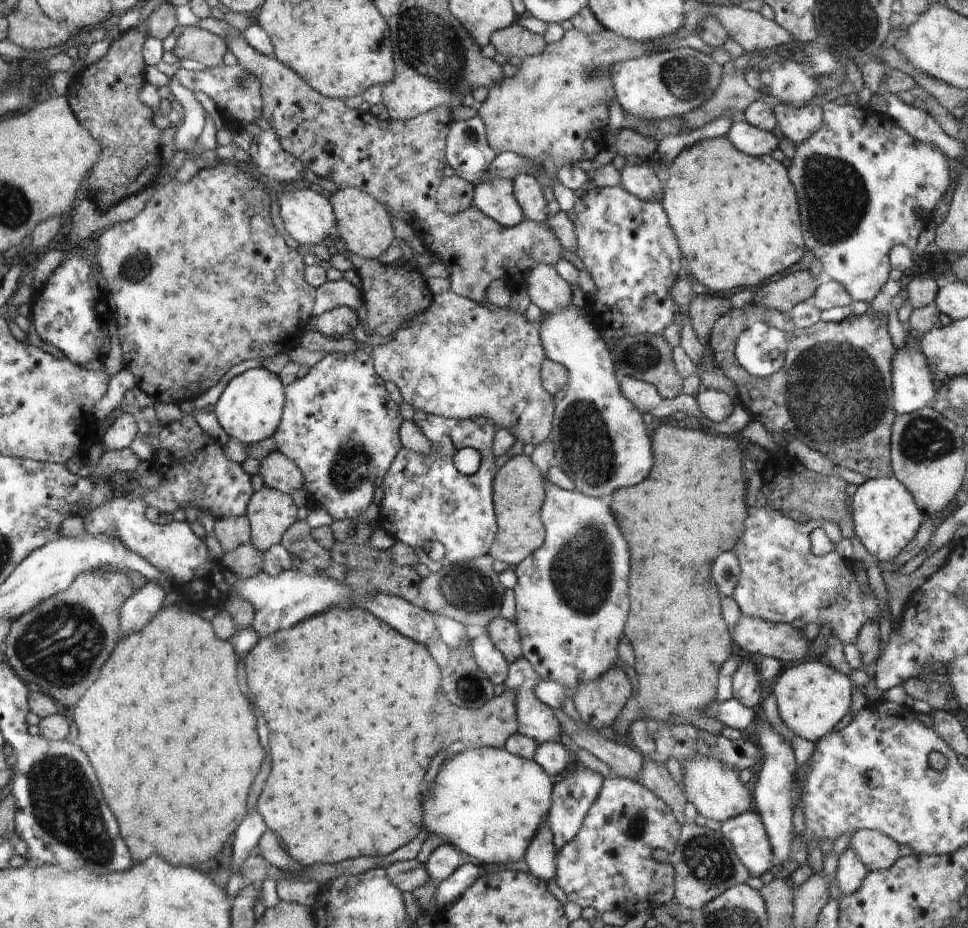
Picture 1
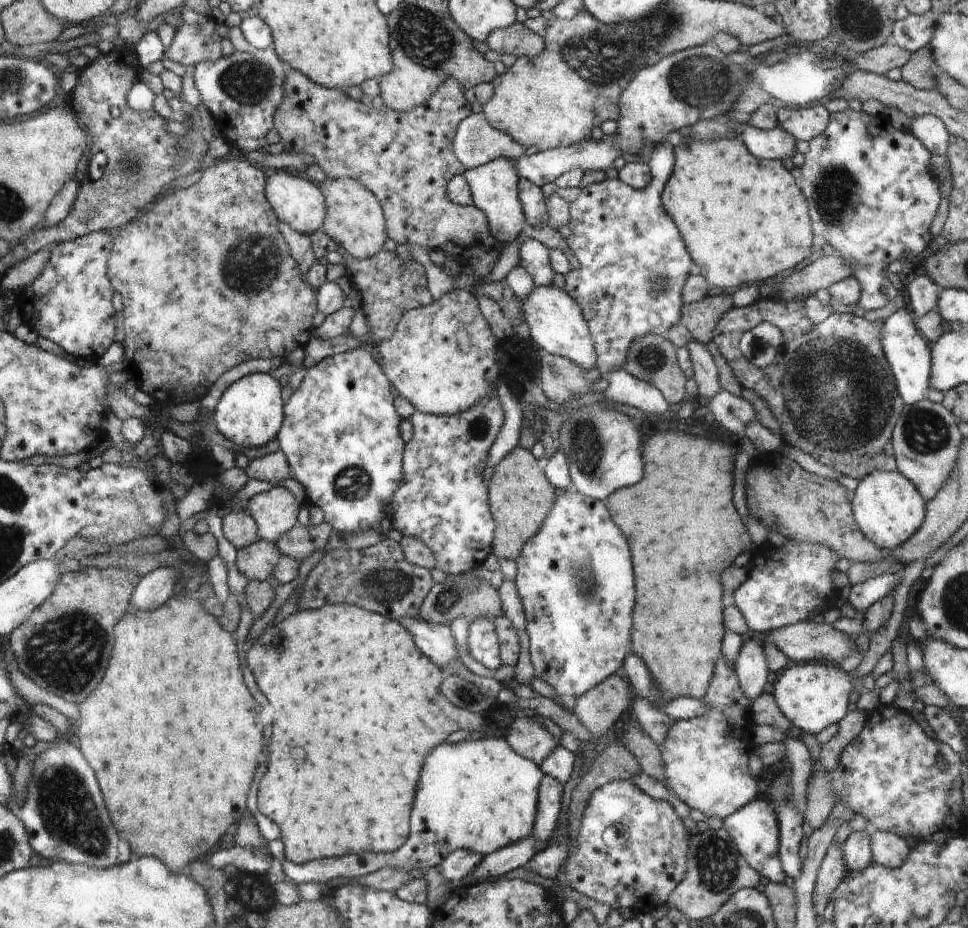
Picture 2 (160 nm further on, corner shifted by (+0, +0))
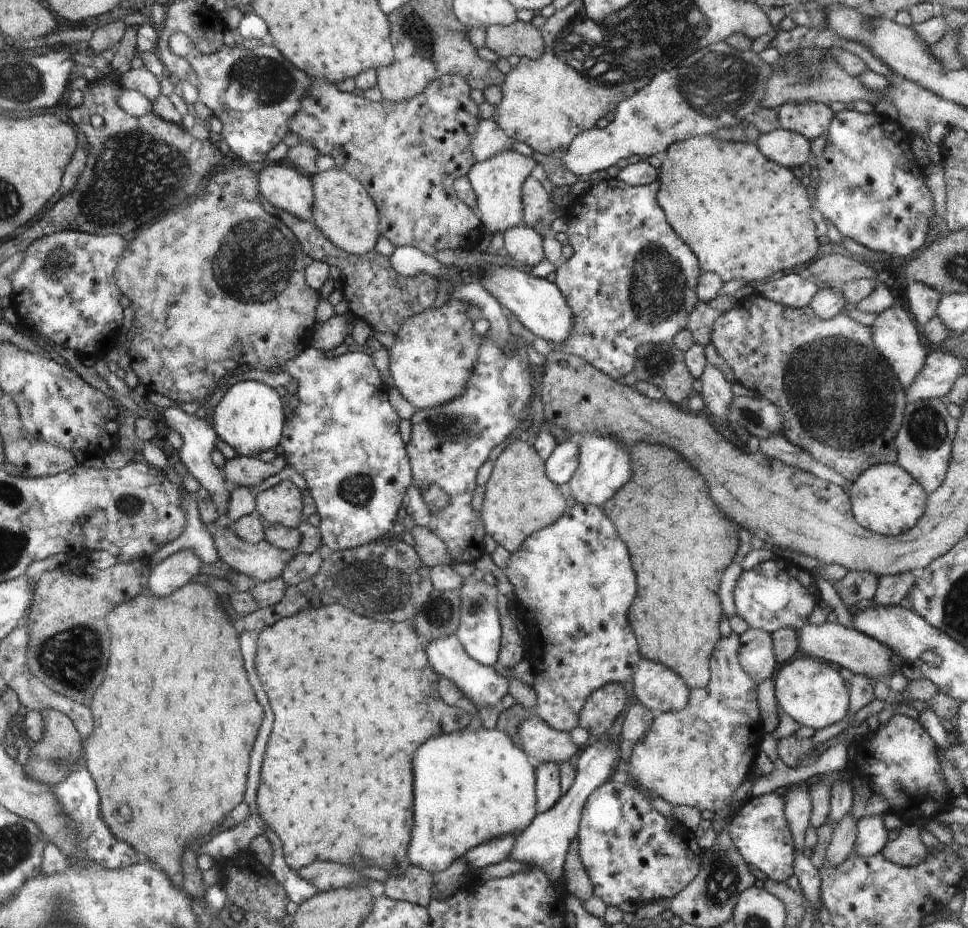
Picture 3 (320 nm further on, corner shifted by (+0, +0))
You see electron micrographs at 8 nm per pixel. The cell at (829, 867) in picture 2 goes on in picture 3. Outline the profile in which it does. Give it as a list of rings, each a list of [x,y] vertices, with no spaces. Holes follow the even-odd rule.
[[[848,813],[842,820],[836,822],[833,830],[831,841],[826,848],[825,863],[836,868],[854,851],[857,832],[856,820],[851,813]]]

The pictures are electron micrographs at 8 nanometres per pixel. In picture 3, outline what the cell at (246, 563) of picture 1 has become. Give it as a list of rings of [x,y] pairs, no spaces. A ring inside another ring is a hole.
[[[216,521],[207,524],[206,530],[210,532],[210,536],[214,540],[214,546],[218,549],[217,554],[220,563],[224,564],[226,568],[244,574],[256,581],[268,581],[281,577],[284,568],[288,566],[288,562],[298,552],[297,550],[280,550],[265,540],[257,544],[246,543],[236,536],[230,526],[226,528],[223,525],[217,525]]]

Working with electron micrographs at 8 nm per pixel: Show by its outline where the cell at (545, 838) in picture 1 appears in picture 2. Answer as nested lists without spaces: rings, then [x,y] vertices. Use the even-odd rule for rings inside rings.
[[[544,775],[540,782],[540,798],[538,798],[538,812],[533,824],[532,836],[536,838],[539,845],[544,846],[549,843],[556,823],[558,814],[562,808],[560,800],[563,794],[563,784],[552,778],[552,776]]]

